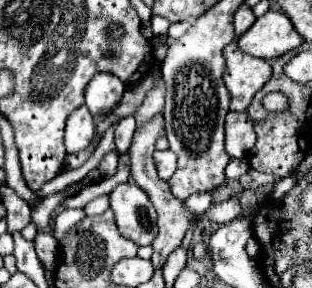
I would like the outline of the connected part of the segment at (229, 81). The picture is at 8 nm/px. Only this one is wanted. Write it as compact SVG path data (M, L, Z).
M232 41L224 49L224 57L226 57L224 83L232 95L230 109L246 111L254 95L271 78L272 67L266 60L250 57L244 51L240 51L236 41Z

